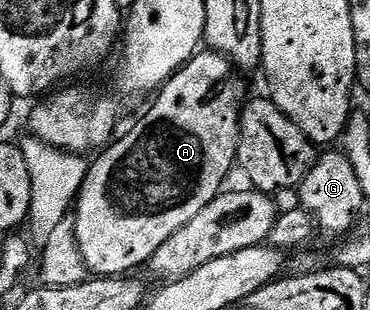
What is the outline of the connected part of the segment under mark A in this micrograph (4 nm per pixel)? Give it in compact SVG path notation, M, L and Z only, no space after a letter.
M202 49L195 53L183 67L178 68L165 83L162 84L160 90L153 96L154 104L146 111L146 116L127 133L123 139L115 138L97 156L99 157L95 163L89 164L86 180L82 186L82 190L78 192L76 200L76 210L73 212L72 222L74 224L74 236L78 242L80 253L86 262L87 272L93 273L95 276L113 275L115 277L125 276L130 273L133 267L138 267L149 262L151 256L154 255L156 249L160 247L168 239L172 237L172 233L176 233L176 229L180 229L184 225L188 225L188 221L192 221L192 217L196 217L196 213L200 213L200 209L204 209L204 205L208 205L223 190L226 178L230 175L230 170L235 170L236 160L238 158L238 136L240 134L240 116L244 106L244 98L246 87L242 84L243 76L239 74L233 63L220 55L216 51Z

